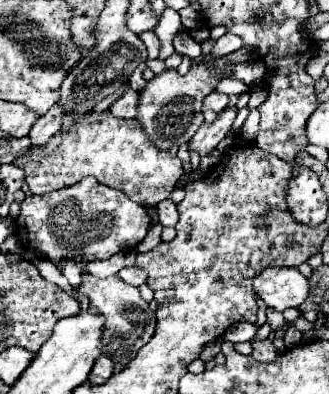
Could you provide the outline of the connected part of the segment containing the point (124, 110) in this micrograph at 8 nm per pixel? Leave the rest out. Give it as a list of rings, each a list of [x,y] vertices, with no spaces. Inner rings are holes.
[[[126,90],[126,92],[110,106],[110,114],[116,114],[118,118],[134,118],[134,116],[136,116],[136,104],[138,104],[138,92]]]

